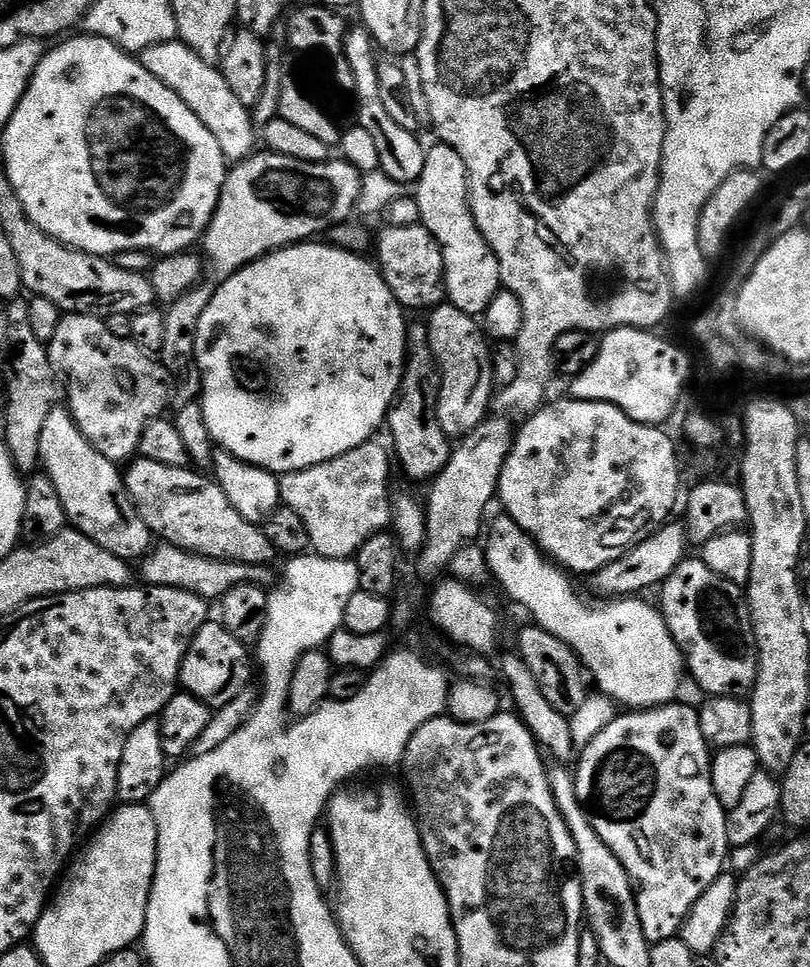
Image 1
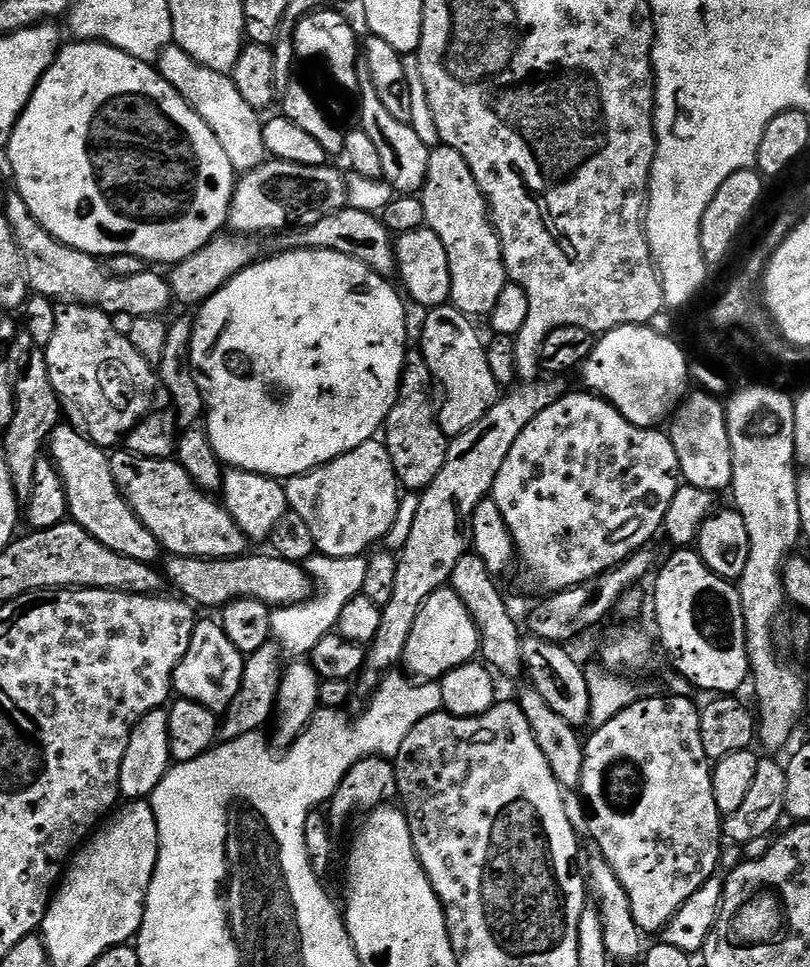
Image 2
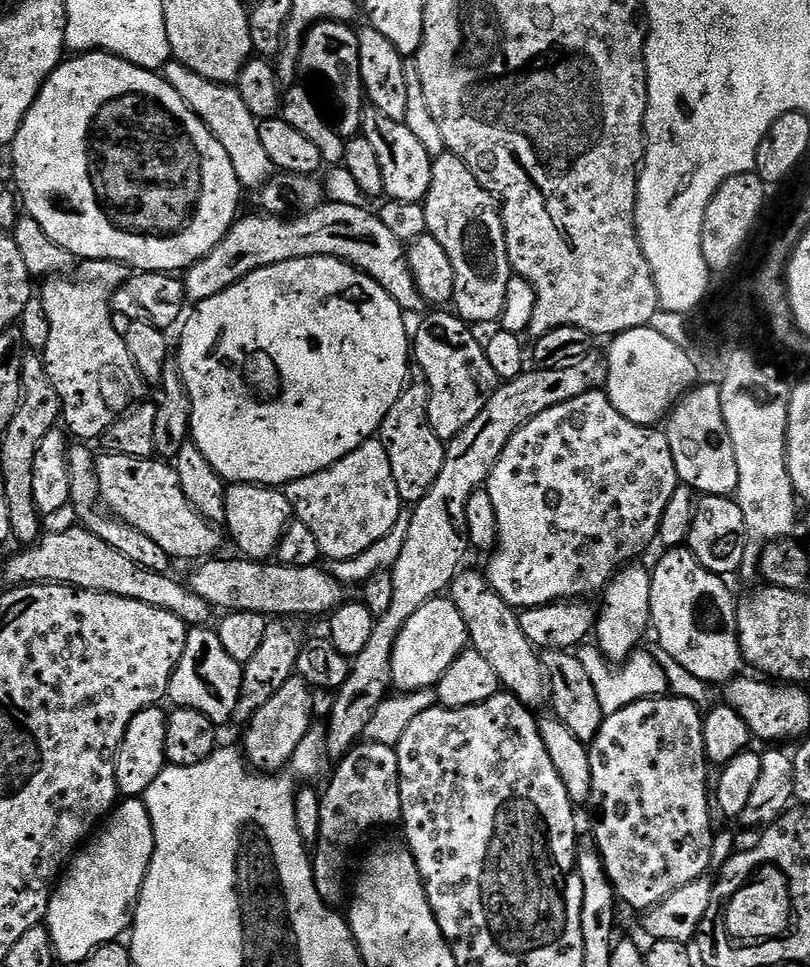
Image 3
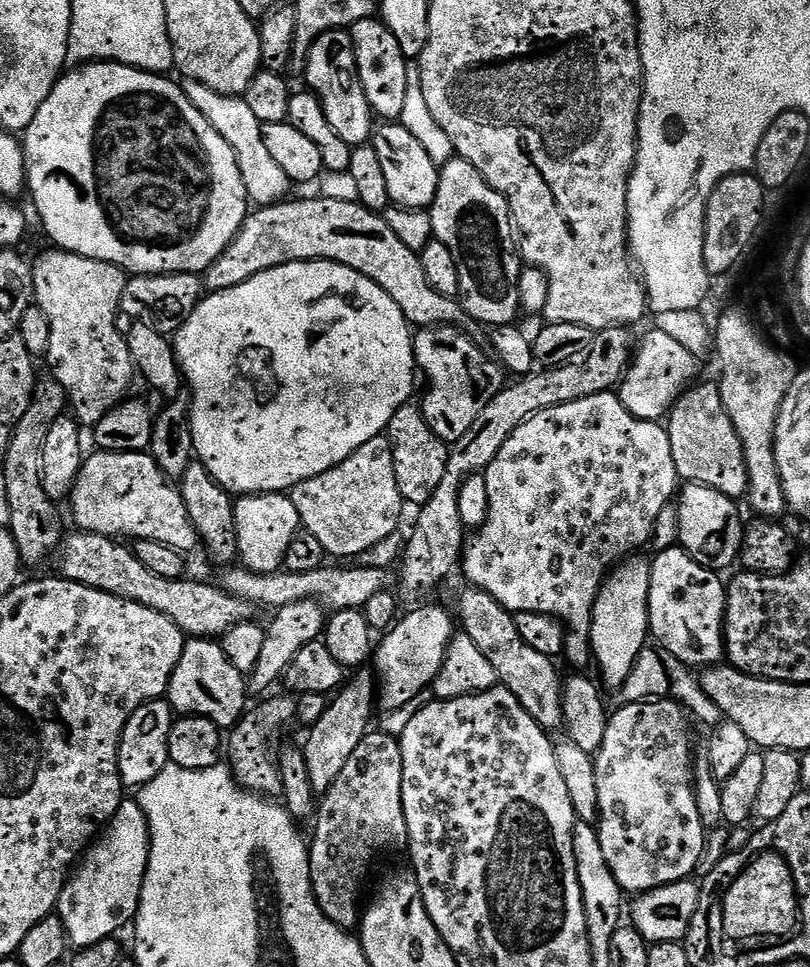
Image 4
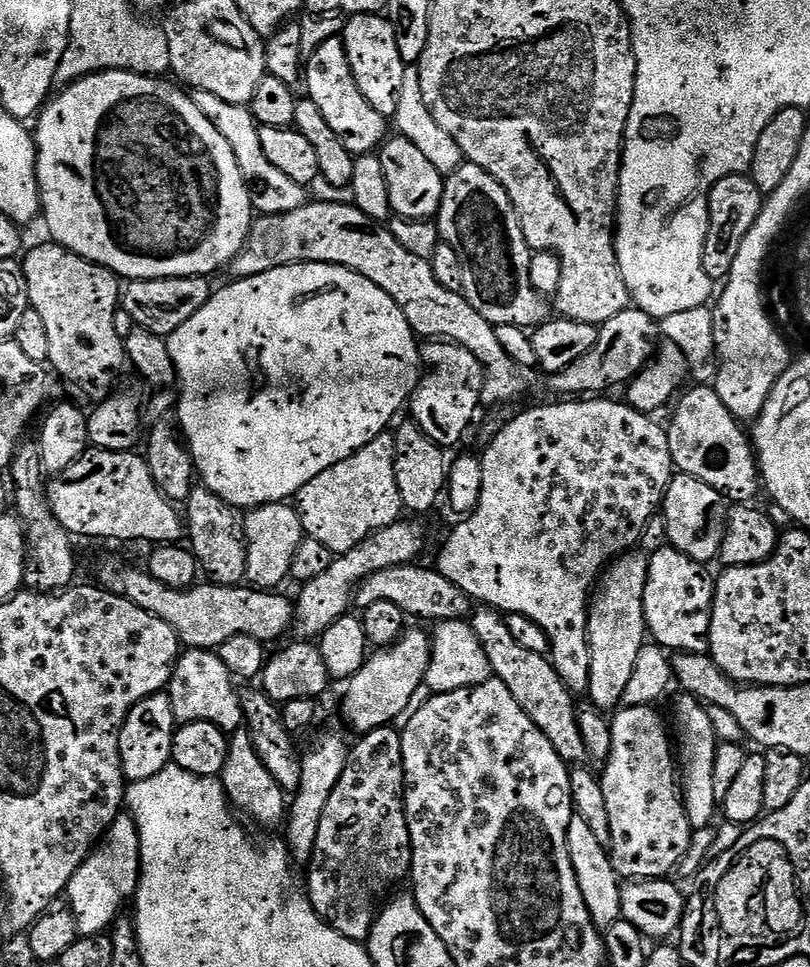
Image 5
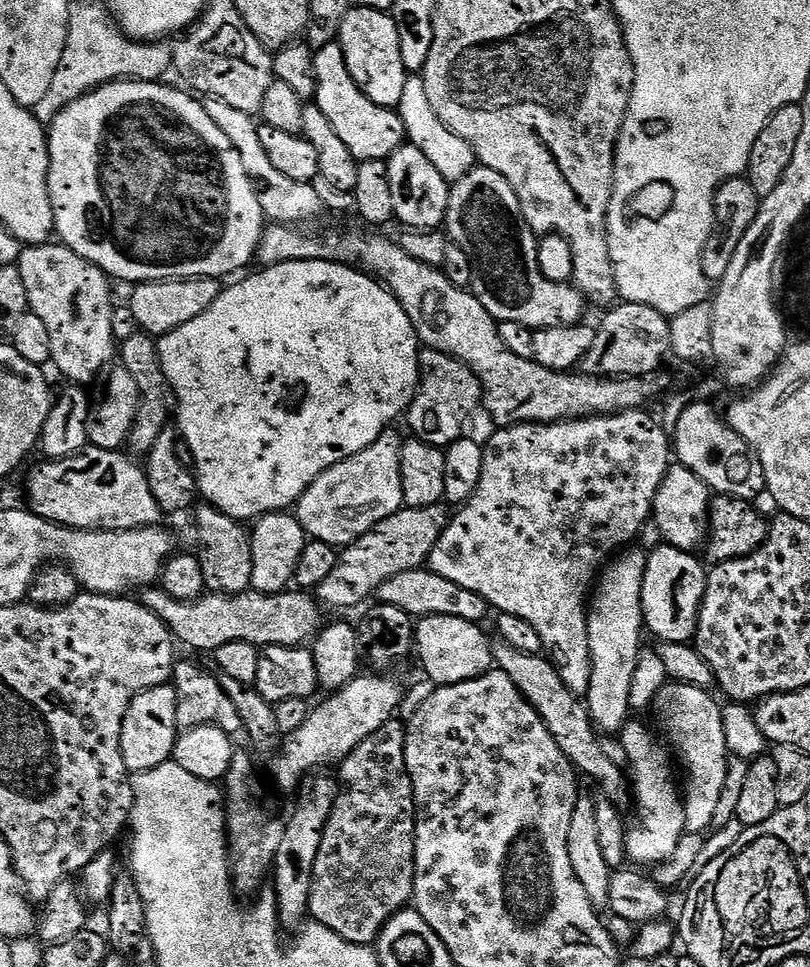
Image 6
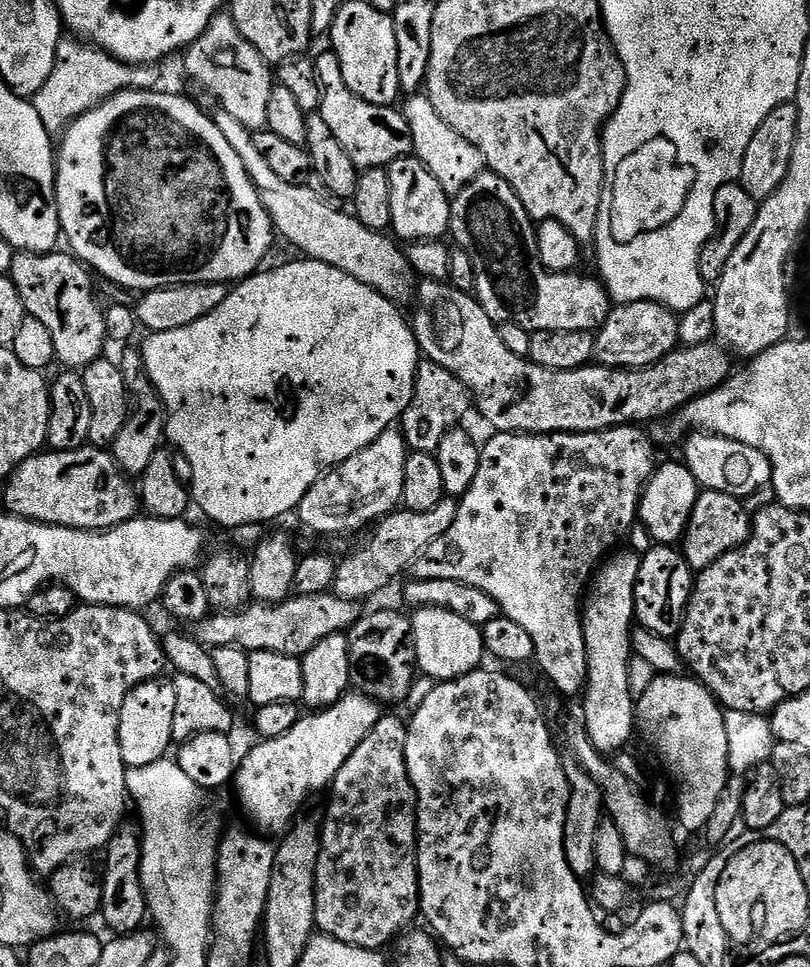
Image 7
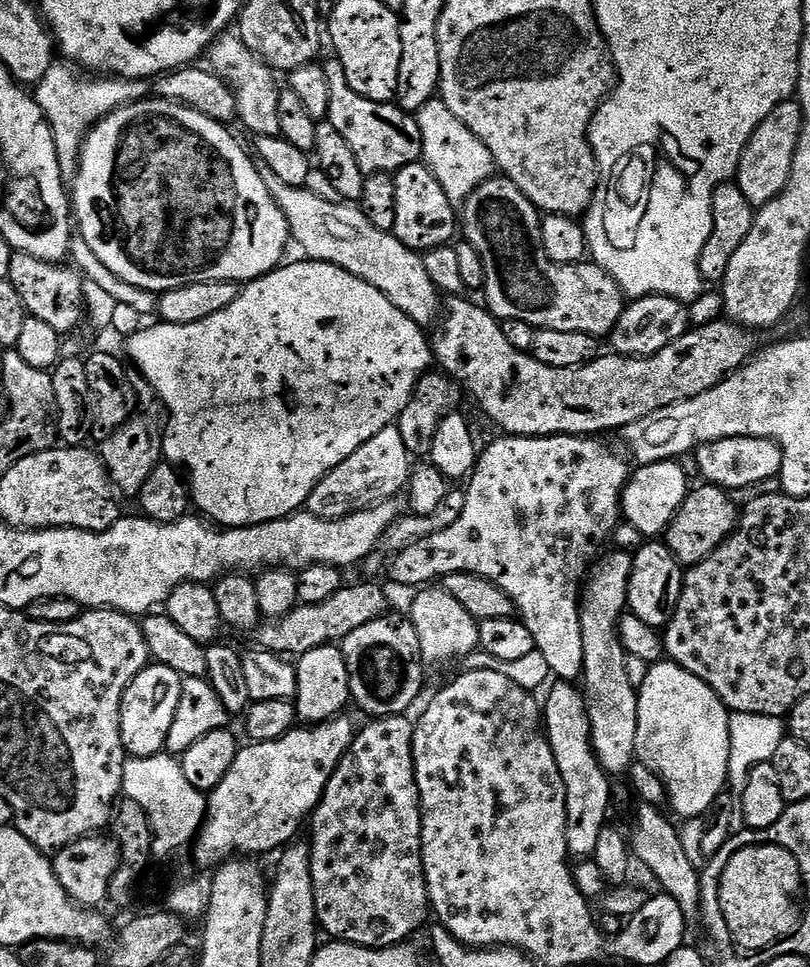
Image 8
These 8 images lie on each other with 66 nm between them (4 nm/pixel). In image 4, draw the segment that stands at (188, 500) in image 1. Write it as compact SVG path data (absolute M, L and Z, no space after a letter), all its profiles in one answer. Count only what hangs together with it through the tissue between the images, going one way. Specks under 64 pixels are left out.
M93 451L80 465L76 483L72 485L70 505L75 527L81 532L93 532L113 538L127 538L129 541L149 540L162 543L183 554L198 548L195 524L186 510L179 487L165 476L148 452L102 452Z

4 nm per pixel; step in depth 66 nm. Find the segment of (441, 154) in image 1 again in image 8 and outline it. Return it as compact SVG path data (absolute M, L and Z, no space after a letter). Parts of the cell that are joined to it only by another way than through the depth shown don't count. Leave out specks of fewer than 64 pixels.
M503 178L482 182L482 186L478 186L478 190L474 190L474 194L464 200L458 220L462 225L463 239L468 240L474 250L478 250L482 266L486 268L482 296L488 299L488 311L499 321L521 319L535 330L574 330L597 338L611 337L626 307L624 291L611 274L594 262L559 264L550 259L542 246L541 219L541 213L529 202L526 194L522 194L514 182Z

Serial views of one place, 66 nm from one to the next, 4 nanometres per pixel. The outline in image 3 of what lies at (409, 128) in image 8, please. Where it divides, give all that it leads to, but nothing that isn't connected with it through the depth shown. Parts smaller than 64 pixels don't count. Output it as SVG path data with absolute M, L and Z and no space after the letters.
M323 20L321 24L314 25L304 36L304 45L300 55L300 66L305 73L313 72L316 76L321 76L330 87L336 91L336 100L344 107L344 117L338 120L338 131L341 136L351 138L361 131L366 107L366 97L364 95L364 83L360 77L360 63L358 62L358 38L357 29L352 24L343 24L337 20Z

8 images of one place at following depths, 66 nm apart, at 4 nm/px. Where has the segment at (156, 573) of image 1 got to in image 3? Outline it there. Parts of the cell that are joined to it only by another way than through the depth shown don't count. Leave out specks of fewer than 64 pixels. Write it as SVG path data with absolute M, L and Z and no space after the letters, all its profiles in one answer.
M209 558L197 563L192 577L186 580L189 588L206 598L215 609L230 612L257 612L269 618L300 618L331 613L345 603L345 585L320 566L286 566L267 560L220 560Z

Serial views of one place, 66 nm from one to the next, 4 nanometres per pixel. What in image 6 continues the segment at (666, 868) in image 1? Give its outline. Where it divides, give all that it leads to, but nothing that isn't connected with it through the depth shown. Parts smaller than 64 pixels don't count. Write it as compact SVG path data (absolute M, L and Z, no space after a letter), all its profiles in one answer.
M635 718L629 719L618 732L619 742L626 750L628 759L626 776L630 781L630 796L636 799L636 825L627 829L624 850L627 859L636 866L664 864L666 858L674 854L674 849L686 831L684 801L678 791L677 781L676 784L672 781L674 760L669 749L656 741L657 733L653 732Z

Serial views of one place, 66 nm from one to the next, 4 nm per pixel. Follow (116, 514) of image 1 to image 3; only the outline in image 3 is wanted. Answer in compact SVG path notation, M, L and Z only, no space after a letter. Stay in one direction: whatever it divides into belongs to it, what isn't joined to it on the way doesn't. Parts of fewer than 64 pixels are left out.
M84 444L73 445L69 449L68 461L71 470L71 507L80 518L81 527L90 530L91 533L98 535L104 542L114 546L116 550L125 554L126 558L133 559L138 565L146 566L147 569L154 570L156 573L169 573L171 571L172 559L166 554L158 542L143 534L140 530L134 530L132 526L124 520L118 519L107 509L100 507L100 483L96 472L96 458L92 456L89 448Z

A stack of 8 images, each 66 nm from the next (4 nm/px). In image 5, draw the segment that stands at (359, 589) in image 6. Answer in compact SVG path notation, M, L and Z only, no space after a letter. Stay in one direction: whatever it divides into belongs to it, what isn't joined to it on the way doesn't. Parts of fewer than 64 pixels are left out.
M401 518L395 524L367 536L358 546L339 553L330 562L330 570L326 570L326 574L321 574L299 589L300 597L294 600L294 632L300 635L297 637L304 642L320 637L335 620L349 615L355 590L367 576L378 574L378 570L390 570L394 566L419 561L423 548L423 530L407 518Z

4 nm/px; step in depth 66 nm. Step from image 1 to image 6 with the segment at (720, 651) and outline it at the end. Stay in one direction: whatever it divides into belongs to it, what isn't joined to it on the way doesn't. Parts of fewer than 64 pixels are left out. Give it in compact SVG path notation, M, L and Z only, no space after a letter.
M661 546L651 549L648 552L646 562L646 578L642 578L641 613L644 616L643 627L653 632L660 642L678 642L679 644L689 643L695 637L698 614L702 606L702 598L708 589L708 572L705 565L700 565L701 557L691 552L683 552L677 548Z

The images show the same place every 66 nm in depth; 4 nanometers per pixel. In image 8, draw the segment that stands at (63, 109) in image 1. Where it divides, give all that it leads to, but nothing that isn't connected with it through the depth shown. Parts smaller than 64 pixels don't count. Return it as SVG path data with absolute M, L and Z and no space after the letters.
M159 98L139 100L130 106L122 106L92 127L88 137L84 139L84 149L80 151L80 167L77 168L70 184L70 199L78 234L86 242L86 246L90 246L94 254L98 254L102 266L106 266L118 278L122 278L122 282L130 282L130 286L157 294L190 286L194 282L222 282L223 280L247 282L281 267L288 244L290 248L288 223L275 198L270 194L253 157L251 155L248 157L244 153L243 146L228 131L225 125L206 118L206 114L198 110L188 108L185 104L176 104L172 100Z

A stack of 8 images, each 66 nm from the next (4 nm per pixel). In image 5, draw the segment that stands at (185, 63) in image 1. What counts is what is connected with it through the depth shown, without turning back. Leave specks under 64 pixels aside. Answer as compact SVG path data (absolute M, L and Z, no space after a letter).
M193 91L191 97L194 106L198 106L198 110L202 110L202 114L206 114L206 118L210 118L210 122L214 122L218 134L222 134L222 138L226 138L226 142L230 142L230 146L234 150L234 158L251 191L252 207L259 215L286 214L290 210L298 210L303 204L309 203L309 193L302 185L298 182L290 182L290 178L286 178L286 174L282 174L282 170L278 170L275 166L270 166L270 162L266 162L266 154L262 154L262 142L258 142L260 128L252 116L251 107L234 102L222 102L222 98L205 92Z

